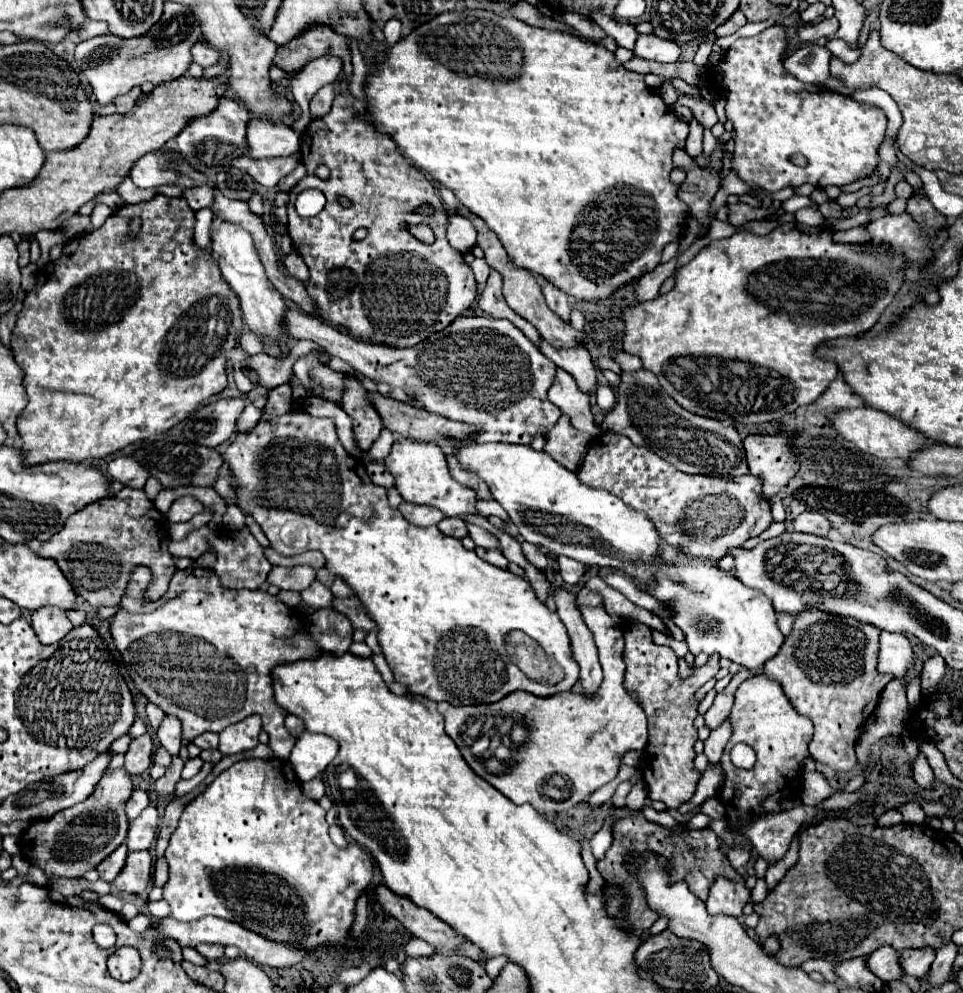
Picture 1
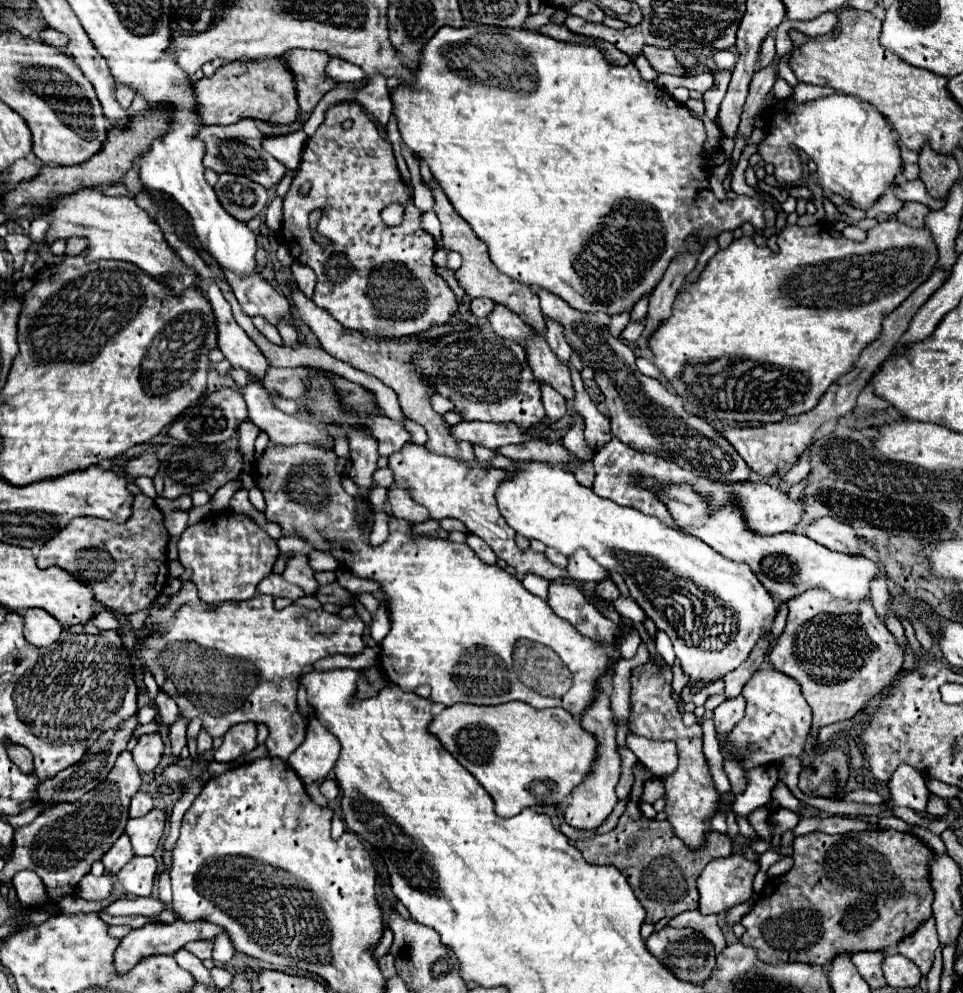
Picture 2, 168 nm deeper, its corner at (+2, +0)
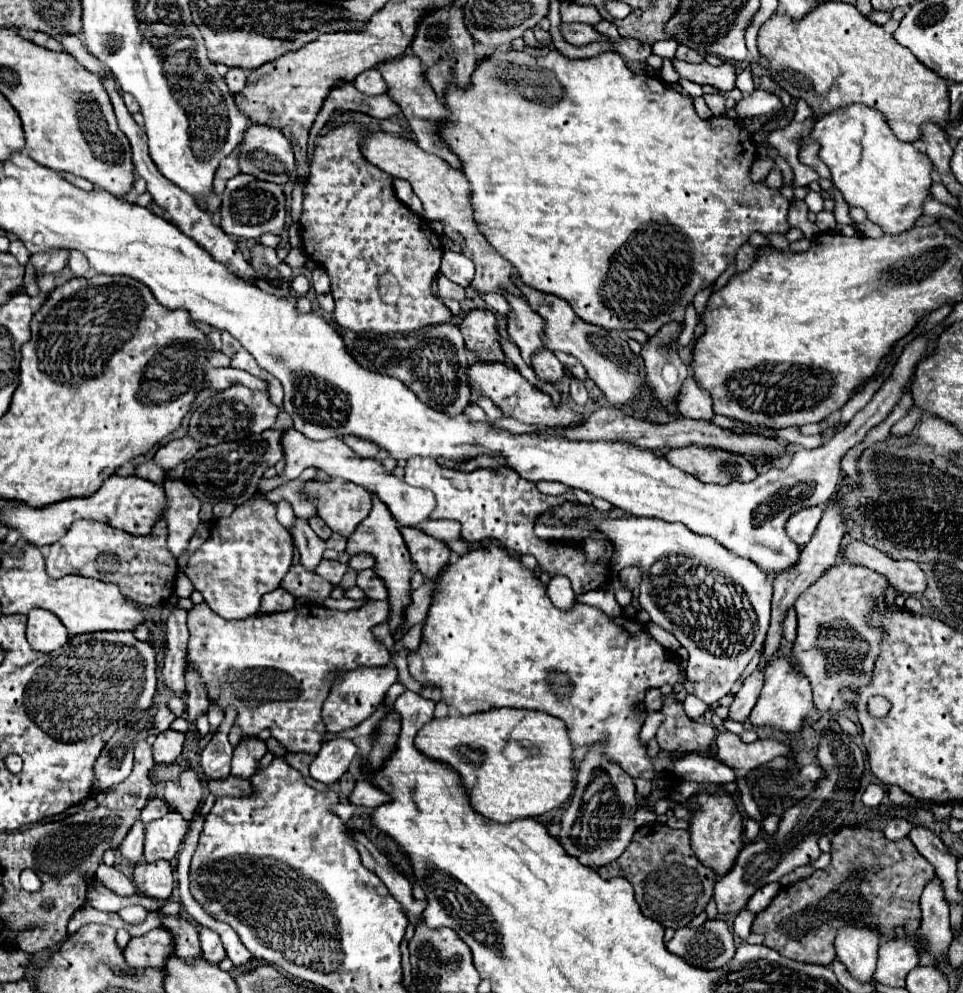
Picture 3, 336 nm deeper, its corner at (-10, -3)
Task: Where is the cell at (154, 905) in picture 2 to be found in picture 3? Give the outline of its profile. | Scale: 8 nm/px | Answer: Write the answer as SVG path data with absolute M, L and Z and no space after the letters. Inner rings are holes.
M130 906L130 908L124 908L118 912L126 922L130 924L140 924L146 916L148 916L148 910L144 906Z

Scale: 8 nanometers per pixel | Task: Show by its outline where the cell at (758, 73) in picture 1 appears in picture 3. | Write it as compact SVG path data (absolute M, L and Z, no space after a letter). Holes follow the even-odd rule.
M852 104L852 106L842 106L836 108L832 112L828 112L826 116L818 118L814 122L812 132L800 140L800 146L804 146L806 142L818 142L820 150L818 156L820 160L830 168L832 174L832 182L834 186L842 192L844 200L850 206L860 206L866 210L868 218L882 226L882 230L886 234L898 234L904 232L908 228L914 226L914 222L922 216L922 202L928 196L928 188L932 184L932 164L928 162L928 158L924 154L920 154L912 144L908 142L900 142L894 132L890 130L888 122L884 120L884 114L876 108L870 108L866 104Z

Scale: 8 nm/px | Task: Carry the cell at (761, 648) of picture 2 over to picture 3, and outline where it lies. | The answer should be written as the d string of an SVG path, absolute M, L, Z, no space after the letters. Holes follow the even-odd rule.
M828 506L824 510L824 516L812 536L812 540L802 548L802 556L800 556L800 566L792 566L792 570L788 570L788 574L780 574L780 578L774 578L774 598L772 598L772 622L770 622L770 630L766 636L766 644L760 656L760 670L766 668L768 660L772 656L776 656L776 652L780 650L780 642L782 642L782 632L784 632L784 616L786 612L794 606L796 598L812 584L816 582L828 568L832 568L838 562L838 552L840 552L840 540L844 536L846 528L844 528L844 516L840 514L840 510L836 510L836 506Z

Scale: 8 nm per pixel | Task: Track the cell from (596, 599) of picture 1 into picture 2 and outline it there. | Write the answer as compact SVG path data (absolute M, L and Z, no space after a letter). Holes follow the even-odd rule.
M604 579L604 581L600 581L598 587L596 587L596 595L598 595L604 603L612 603L612 601L620 595L620 591L618 591L618 587L616 587L616 583L614 583L612 579Z

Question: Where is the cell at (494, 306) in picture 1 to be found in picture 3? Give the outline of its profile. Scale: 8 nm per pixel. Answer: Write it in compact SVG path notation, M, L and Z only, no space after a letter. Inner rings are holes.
M476 308L472 310L462 322L460 332L466 340L466 346L476 352L482 360L504 360L504 352L498 344L498 332L496 332L496 318L488 308Z

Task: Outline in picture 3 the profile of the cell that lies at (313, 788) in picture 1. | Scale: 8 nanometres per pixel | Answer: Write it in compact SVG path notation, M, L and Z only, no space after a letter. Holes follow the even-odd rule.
M358 780L356 788L352 790L352 794L348 796L350 804L360 804L360 806L376 806L376 802L384 802L384 794L380 794L380 790L368 786L368 782Z

